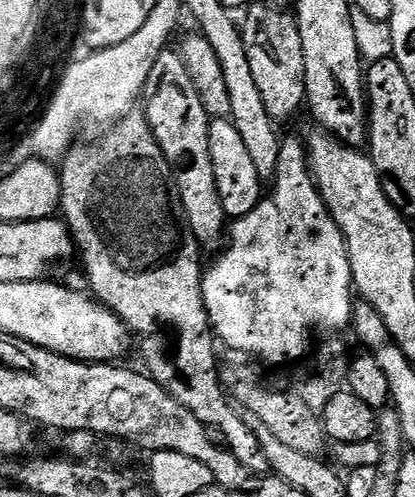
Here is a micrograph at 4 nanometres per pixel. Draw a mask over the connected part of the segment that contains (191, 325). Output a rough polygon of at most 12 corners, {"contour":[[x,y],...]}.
{"contour":[[146,114],[75,145],[58,206],[90,294],[245,469],[205,263]]}

